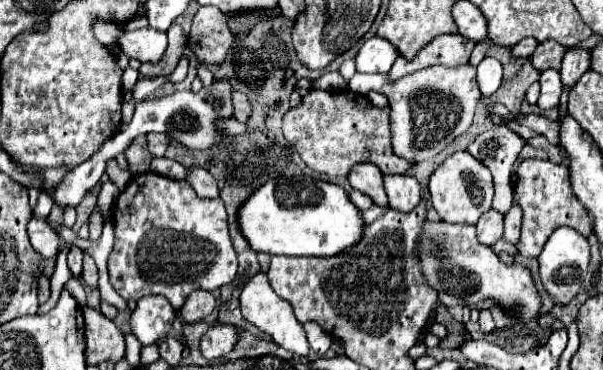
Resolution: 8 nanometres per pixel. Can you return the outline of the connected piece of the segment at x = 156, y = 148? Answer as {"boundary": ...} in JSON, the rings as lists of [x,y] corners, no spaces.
{"boundary":[[[155,132],[147,134],[147,148],[149,148],[149,152],[153,156],[163,156],[167,146],[169,146],[169,138],[167,136],[161,136],[161,134],[155,134]]]}

